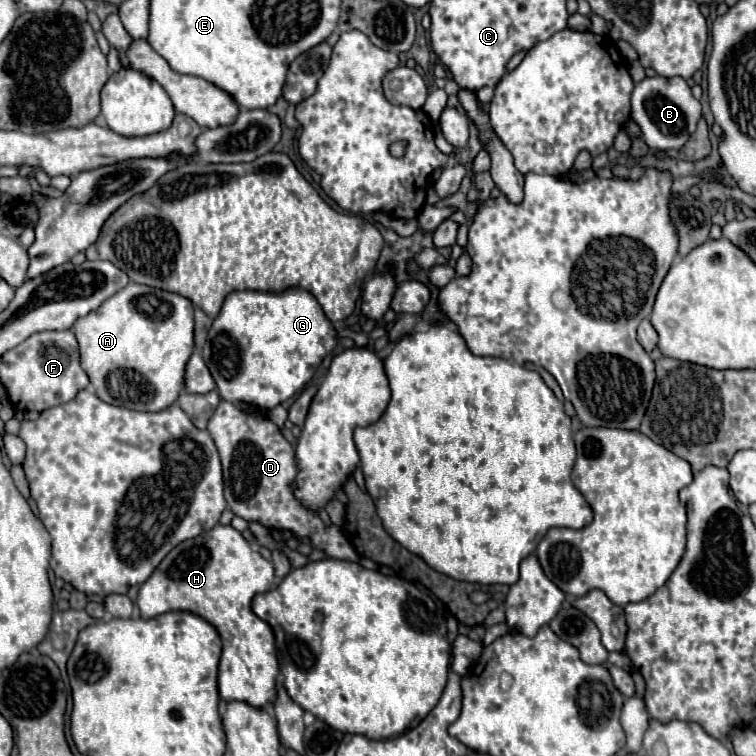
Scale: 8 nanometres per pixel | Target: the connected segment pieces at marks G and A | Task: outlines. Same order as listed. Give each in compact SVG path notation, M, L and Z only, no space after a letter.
M287 289L283 293L259 293L259 291L233 291L219 315L215 317L207 343L203 347L203 359L217 383L219 395L225 401L251 403L263 409L273 409L285 399L301 391L317 371L323 357L335 347L337 335L325 317L317 299L303 289Z
M129 283L109 297L97 311L77 319L73 333L81 349L81 365L89 375L95 395L111 405L133 411L163 411L173 405L185 387L185 365L193 353L193 303L177 293L149 285Z

